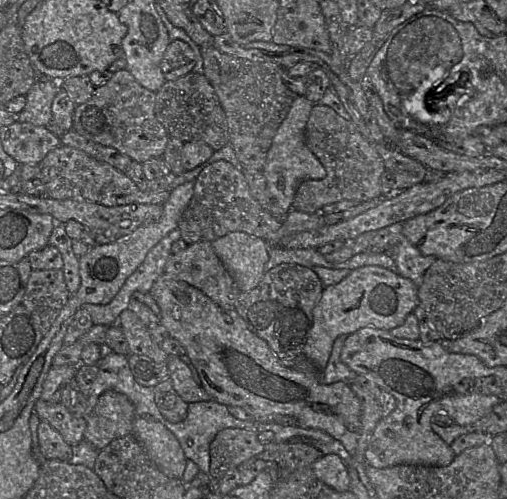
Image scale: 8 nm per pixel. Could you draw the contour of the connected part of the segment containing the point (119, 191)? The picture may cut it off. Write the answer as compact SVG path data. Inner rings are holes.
M63 144L50 151L39 163L39 167L38 179L44 184L43 193L40 197L84 200L107 207L115 207L134 203L163 205L171 192L171 190L142 191L126 173L106 162L91 157L78 148Z

